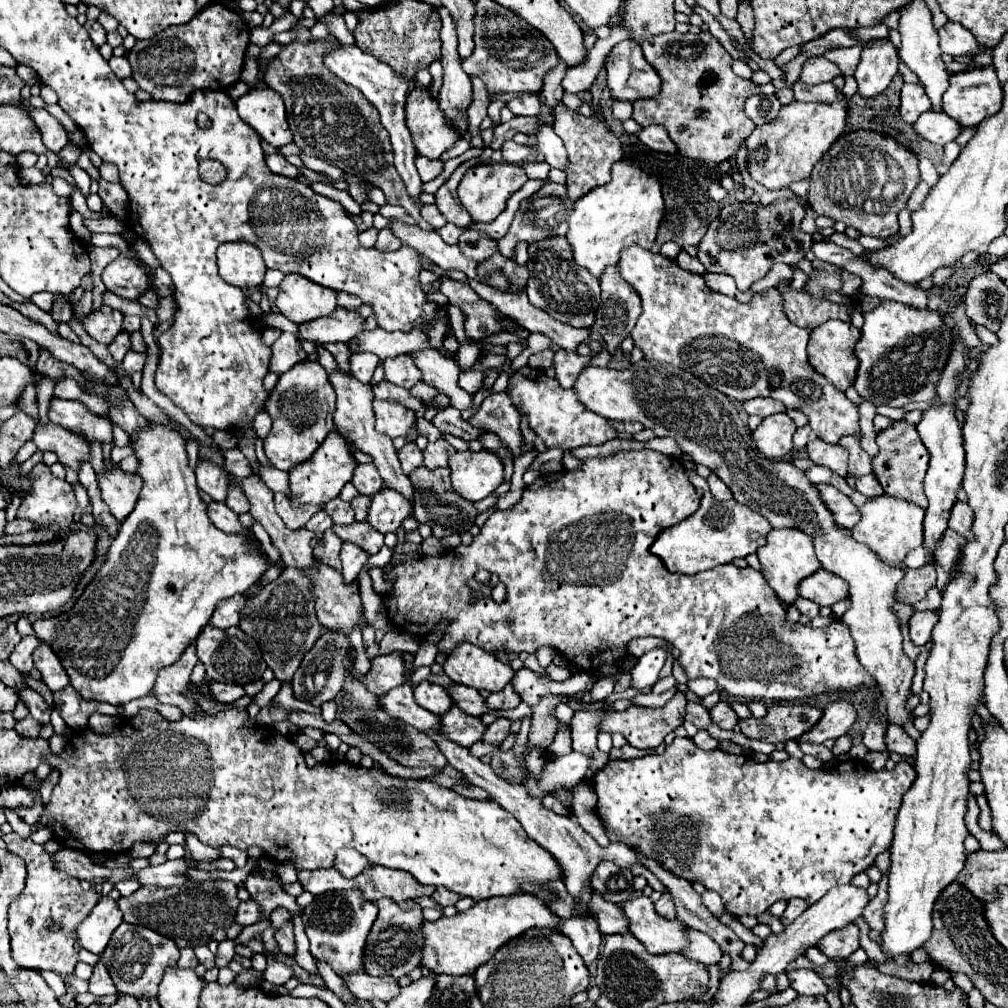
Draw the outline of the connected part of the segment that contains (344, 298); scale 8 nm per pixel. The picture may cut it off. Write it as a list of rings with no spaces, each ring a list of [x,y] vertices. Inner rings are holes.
[[[339,292],[339,296],[337,296],[337,304],[343,306],[343,308],[349,308],[349,310],[355,310],[355,308],[361,306],[361,300],[359,300],[359,298],[353,298],[353,294]]]

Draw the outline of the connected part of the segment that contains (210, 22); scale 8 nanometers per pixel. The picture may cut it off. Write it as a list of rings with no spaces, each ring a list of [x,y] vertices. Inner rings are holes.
[[[211,2],[195,16],[195,28],[191,24],[171,26],[153,40],[139,40],[129,50],[127,60],[133,68],[133,80],[141,90],[149,92],[155,100],[185,102],[195,90],[229,88],[235,84],[243,70],[247,44],[249,28],[241,16],[219,2]],[[187,30],[189,36],[185,36]]]

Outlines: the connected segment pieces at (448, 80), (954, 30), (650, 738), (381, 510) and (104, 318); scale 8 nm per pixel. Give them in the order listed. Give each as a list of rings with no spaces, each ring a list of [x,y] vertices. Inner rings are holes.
[[[439,8],[441,16],[441,64],[443,64],[443,86],[439,92],[439,106],[445,112],[445,116],[461,130],[461,134],[467,130],[467,118],[465,108],[473,102],[471,92],[471,80],[463,72],[459,54],[457,54],[457,22],[445,10]]]
[[[947,22],[939,30],[939,38],[941,38],[939,42],[941,50],[951,56],[977,56],[989,52],[989,48],[981,46],[967,28],[961,28],[955,22]]]
[[[677,692],[665,706],[661,708],[643,708],[643,706],[629,706],[623,712],[615,712],[611,710],[607,714],[607,718],[601,722],[601,730],[603,732],[621,732],[625,736],[625,740],[635,746],[635,748],[657,748],[659,744],[663,744],[663,738],[673,732],[675,728],[679,728],[683,724],[683,716],[685,716],[685,708],[687,708],[687,698],[683,692]]]
[[[385,488],[373,496],[369,508],[369,524],[383,534],[395,532],[401,526],[401,522],[411,514],[411,510],[411,502],[403,498],[403,494]]]
[[[101,306],[99,310],[91,310],[89,314],[85,314],[81,318],[81,324],[91,338],[109,344],[121,332],[123,314],[109,306]]]

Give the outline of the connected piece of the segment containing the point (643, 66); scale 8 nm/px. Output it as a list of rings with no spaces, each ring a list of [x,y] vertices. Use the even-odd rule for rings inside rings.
[[[619,42],[609,52],[605,70],[607,88],[615,100],[637,102],[653,98],[659,92],[661,80],[635,42]]]

